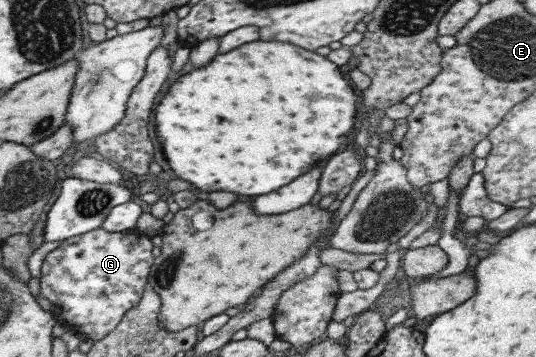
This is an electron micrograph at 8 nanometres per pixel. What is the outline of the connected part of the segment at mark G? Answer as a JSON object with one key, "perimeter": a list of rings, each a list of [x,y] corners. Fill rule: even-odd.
{"perimeter":[[[97,229],[86,232],[86,234],[80,234],[63,240],[55,250],[52,250],[43,258],[41,274],[39,276],[40,292],[44,298],[50,300],[55,306],[54,316],[57,322],[64,324],[68,331],[72,330],[74,334],[81,335],[82,339],[98,341],[102,340],[107,334],[110,334],[110,332],[118,326],[120,320],[124,318],[124,314],[126,314],[130,308],[134,308],[134,306],[142,300],[142,292],[144,292],[144,288],[147,287],[148,277],[155,259],[154,254],[152,254],[152,248],[154,248],[154,245],[152,245],[151,237],[148,236],[148,234],[133,232],[132,230],[110,232]]]}

